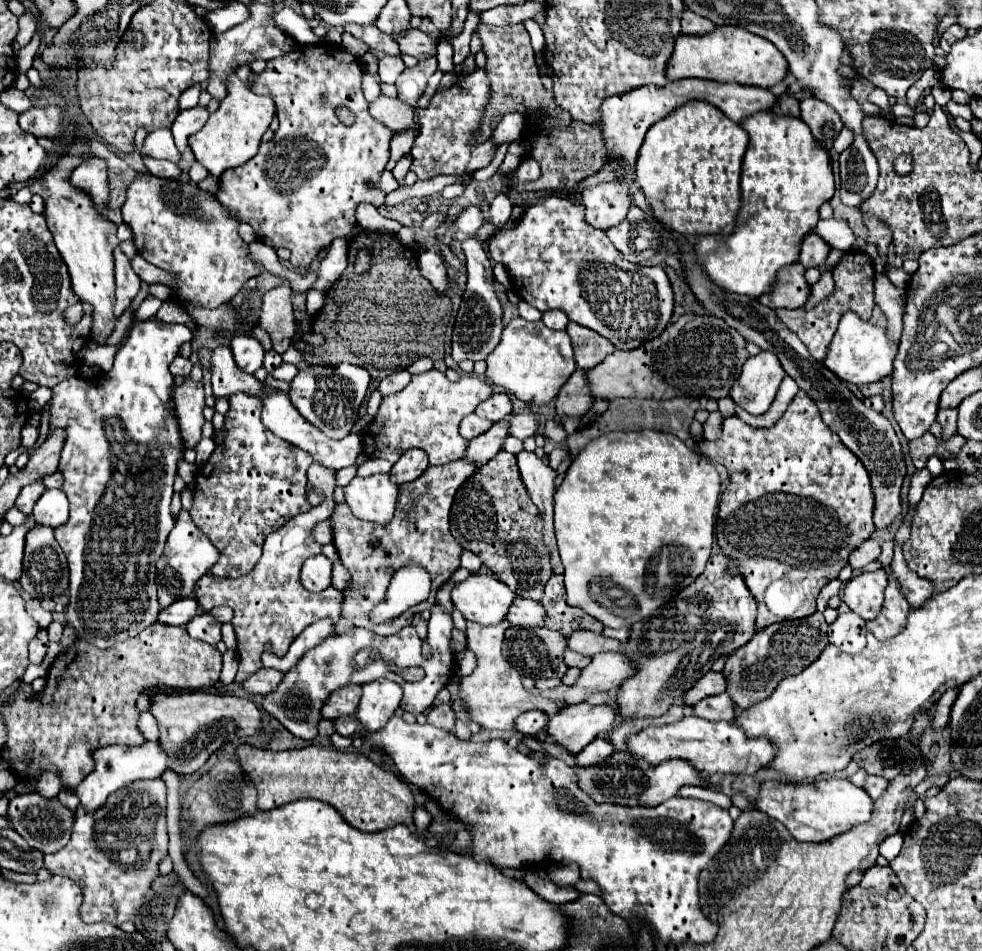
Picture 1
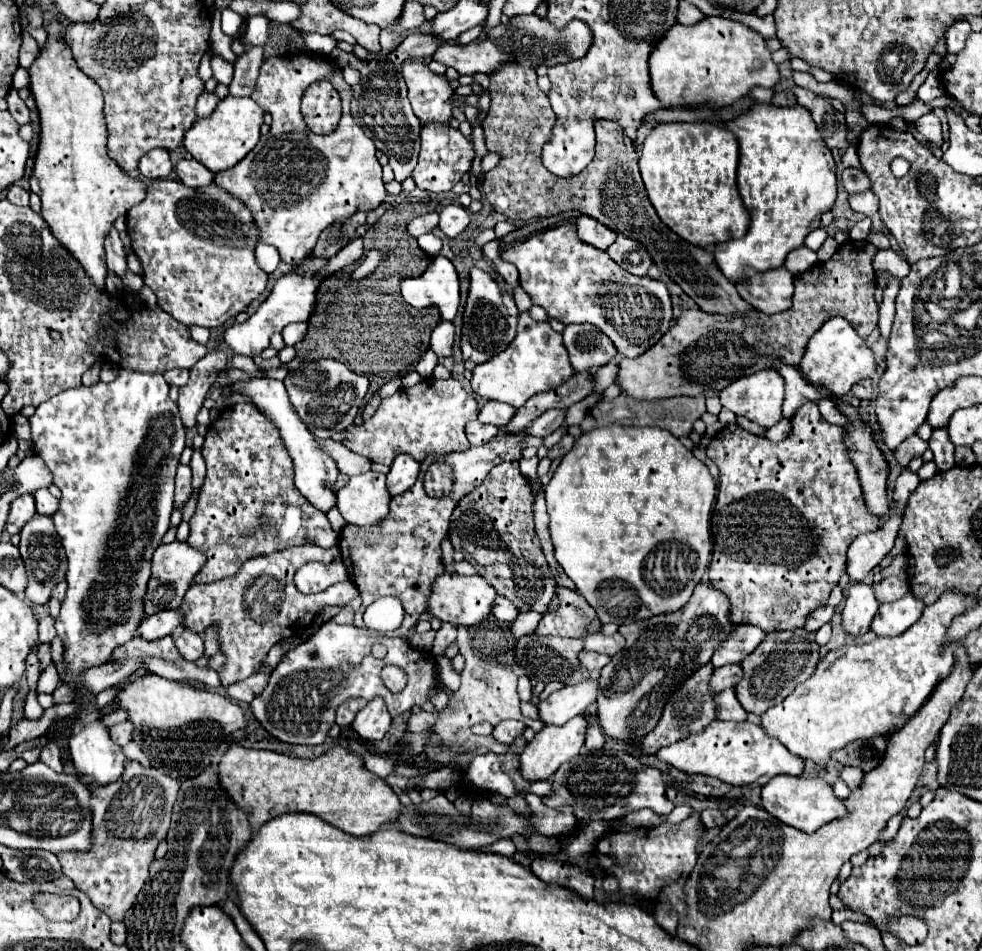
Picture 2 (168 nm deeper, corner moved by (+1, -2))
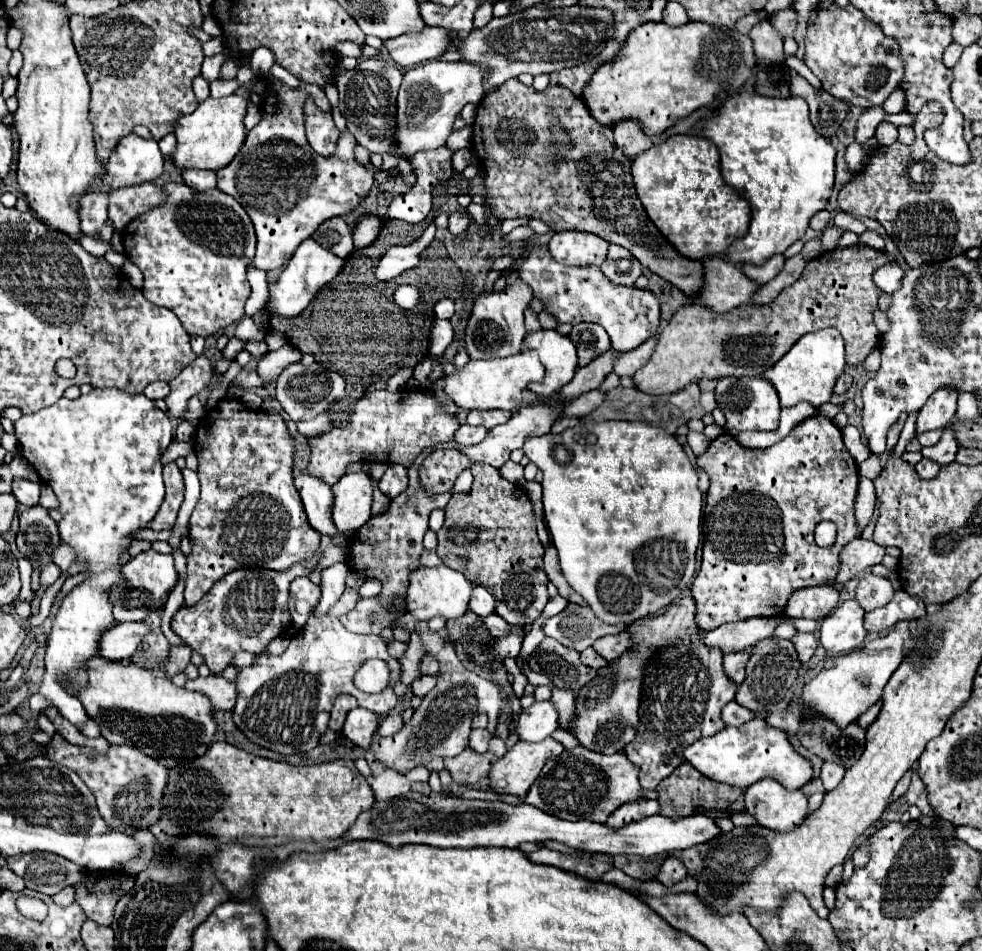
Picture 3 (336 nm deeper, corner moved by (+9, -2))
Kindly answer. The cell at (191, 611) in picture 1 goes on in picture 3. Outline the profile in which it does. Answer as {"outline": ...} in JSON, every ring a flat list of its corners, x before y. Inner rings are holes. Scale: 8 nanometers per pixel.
{"outline":[[123,622,115,624,107,634,103,634,103,658,107,660,125,660,131,658,143,638,151,632,151,626,141,622]]}

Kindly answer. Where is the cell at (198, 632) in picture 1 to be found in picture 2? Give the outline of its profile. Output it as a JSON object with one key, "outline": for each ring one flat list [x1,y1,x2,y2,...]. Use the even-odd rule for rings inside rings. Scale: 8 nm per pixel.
{"outline":[[183,630,183,634,175,640,175,646,179,650,179,654,189,660,189,662,195,662,197,658,203,656,203,638,191,630]]}

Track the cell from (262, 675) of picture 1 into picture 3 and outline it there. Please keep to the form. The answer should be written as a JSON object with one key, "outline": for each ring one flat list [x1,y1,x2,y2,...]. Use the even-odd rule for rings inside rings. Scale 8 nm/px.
{"outline":[[213,674,207,678,199,676,195,680,189,680,185,684,185,688,209,696,209,700,213,702,213,708,217,708,217,710,233,710,235,700,237,700,235,682,231,682,223,676,213,676]]}

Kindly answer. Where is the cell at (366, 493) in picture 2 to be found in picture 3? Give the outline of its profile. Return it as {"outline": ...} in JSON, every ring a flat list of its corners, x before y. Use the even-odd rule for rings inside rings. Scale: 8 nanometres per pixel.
{"outline":[[367,472,345,474,333,484,333,522,339,532,355,532,371,518,373,488]]}

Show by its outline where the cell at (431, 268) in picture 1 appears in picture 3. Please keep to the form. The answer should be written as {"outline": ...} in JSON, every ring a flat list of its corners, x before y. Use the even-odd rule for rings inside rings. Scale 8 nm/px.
{"outline":[[403,284,395,290,395,302,405,310,415,308,419,304,419,298,421,298,421,290,413,284]]}

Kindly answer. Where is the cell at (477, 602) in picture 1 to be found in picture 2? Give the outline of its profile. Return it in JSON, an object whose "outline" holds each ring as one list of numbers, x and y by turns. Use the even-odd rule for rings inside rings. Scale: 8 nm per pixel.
{"outline":[[443,572,431,584,431,594,427,598,427,612,439,618,441,622,449,622,453,626,475,626,491,614,491,604,495,600,495,588,479,574,461,576,457,572]]}

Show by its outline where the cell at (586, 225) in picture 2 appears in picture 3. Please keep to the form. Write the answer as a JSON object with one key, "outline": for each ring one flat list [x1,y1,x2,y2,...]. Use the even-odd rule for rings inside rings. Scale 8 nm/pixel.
{"outline":[[581,230,555,232,555,236,549,242,551,256,567,266,601,264,607,256,607,246,609,242,605,242,603,238]]}

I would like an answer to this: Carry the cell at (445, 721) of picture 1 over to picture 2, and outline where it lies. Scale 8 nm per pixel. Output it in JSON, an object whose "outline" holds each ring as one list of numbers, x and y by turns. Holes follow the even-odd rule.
{"outline":[[421,710,417,714,411,714,409,720,405,722,405,726,407,726,409,732,427,732,427,730,433,728,435,720,437,720,437,714,431,714,431,712]]}

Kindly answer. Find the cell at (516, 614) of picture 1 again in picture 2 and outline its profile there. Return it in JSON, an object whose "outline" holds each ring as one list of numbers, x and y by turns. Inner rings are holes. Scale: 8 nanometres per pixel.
{"outline":[[497,596,495,598,495,606,491,606,491,614,497,618,497,620,503,620,503,622,513,622,519,614,519,610,503,596]]}

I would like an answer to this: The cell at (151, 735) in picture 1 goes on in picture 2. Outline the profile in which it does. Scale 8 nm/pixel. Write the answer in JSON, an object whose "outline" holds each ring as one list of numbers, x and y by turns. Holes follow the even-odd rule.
{"outline":[[119,722,119,724,113,724,111,728,109,728,109,732,111,732,111,740,115,742,115,744,119,744,119,746,125,746,125,744,129,744,131,742,131,728,133,728,133,724,131,722]]}

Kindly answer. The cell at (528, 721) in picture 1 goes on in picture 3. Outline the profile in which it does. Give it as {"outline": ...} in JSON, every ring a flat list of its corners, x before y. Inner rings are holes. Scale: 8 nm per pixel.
{"outline":[[477,728,469,736,469,748,473,748,475,752,487,752,491,738,493,736,491,736,491,732,487,728]]}

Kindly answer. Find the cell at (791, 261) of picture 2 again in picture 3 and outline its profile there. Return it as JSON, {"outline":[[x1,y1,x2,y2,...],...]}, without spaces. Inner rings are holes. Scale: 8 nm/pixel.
{"outline":[[777,254,775,258,769,258,767,264,763,264,763,266,741,266,741,270,743,270,751,280,767,284,769,280,773,280,773,278,783,270,783,264,785,264,785,256,783,256,783,254]]}

